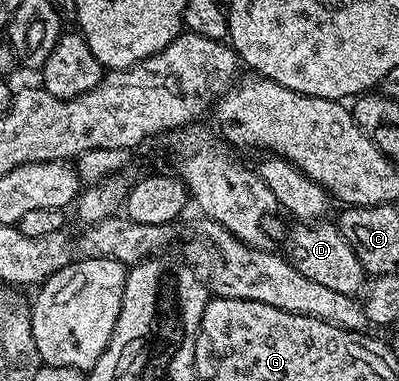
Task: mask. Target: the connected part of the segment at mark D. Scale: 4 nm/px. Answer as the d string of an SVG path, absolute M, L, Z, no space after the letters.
M297 222L289 232L288 259L297 267L303 278L311 278L311 282L320 282L330 290L339 290L339 294L357 296L366 287L367 273L359 262L355 250L343 238L340 227L336 223Z

